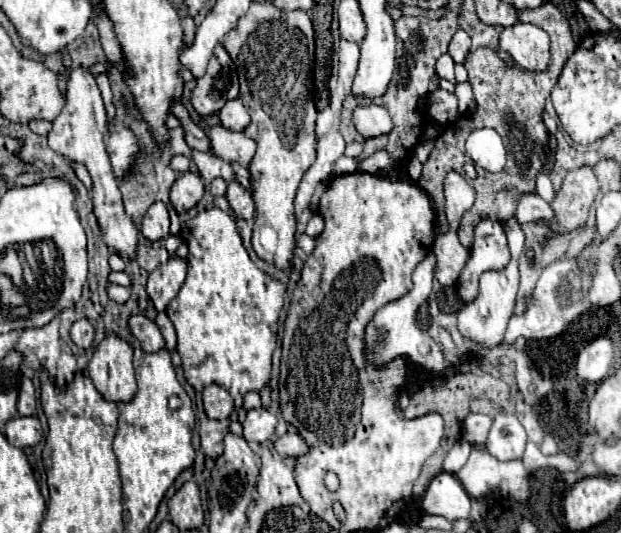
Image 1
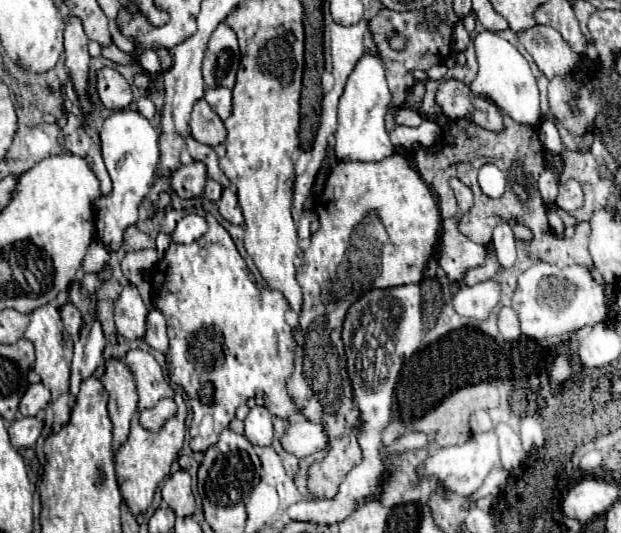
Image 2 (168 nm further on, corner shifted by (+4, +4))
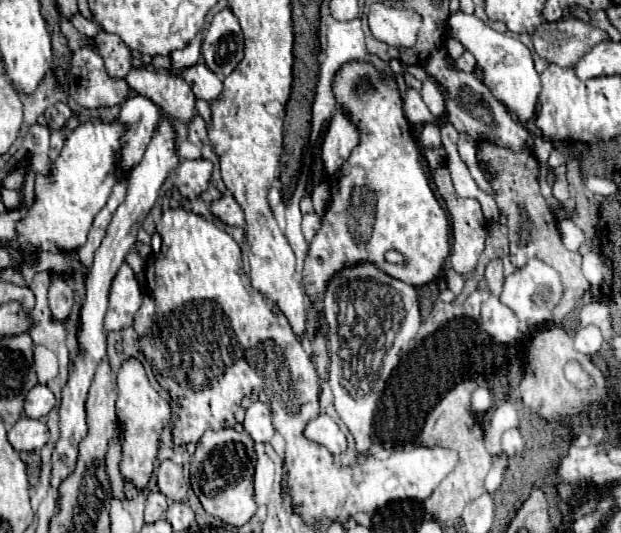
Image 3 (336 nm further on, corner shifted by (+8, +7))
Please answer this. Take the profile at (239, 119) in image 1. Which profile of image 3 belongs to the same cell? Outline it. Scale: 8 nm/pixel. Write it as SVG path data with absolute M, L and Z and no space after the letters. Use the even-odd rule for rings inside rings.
M197 63L189 69L185 69L183 79L193 89L197 99L203 99L203 101L209 103L209 101L217 101L217 97L221 97L223 83L213 71L207 69L205 63Z

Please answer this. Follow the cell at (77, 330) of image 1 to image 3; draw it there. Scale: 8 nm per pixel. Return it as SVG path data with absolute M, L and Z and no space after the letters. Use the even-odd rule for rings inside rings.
M53 275L51 277L51 287L49 287L49 307L51 307L51 313L57 321L65 321L71 313L71 307L73 307L73 289L71 285L63 279L63 277L57 277Z

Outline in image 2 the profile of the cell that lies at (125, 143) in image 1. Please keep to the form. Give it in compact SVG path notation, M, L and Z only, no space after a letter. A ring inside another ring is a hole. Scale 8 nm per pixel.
M125 108L105 118L99 136L101 136L103 160L113 180L113 192L109 196L101 196L95 202L97 236L109 252L115 252L123 244L125 228L137 222L137 208L153 186L155 168L159 160L159 134L155 136L155 128L145 116L141 116L137 110Z

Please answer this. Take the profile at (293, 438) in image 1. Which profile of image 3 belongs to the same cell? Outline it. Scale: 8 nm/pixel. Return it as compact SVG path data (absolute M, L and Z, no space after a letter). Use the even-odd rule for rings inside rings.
M319 413L313 421L309 421L303 433L309 441L327 447L331 453L341 453L347 447L345 435L337 427L337 423L331 417L327 417L325 413Z

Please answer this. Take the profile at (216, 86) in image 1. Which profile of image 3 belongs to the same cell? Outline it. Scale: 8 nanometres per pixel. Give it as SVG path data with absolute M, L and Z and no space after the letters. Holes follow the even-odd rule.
M231 9L219 11L203 39L203 61L221 79L227 77L243 59L243 33Z

